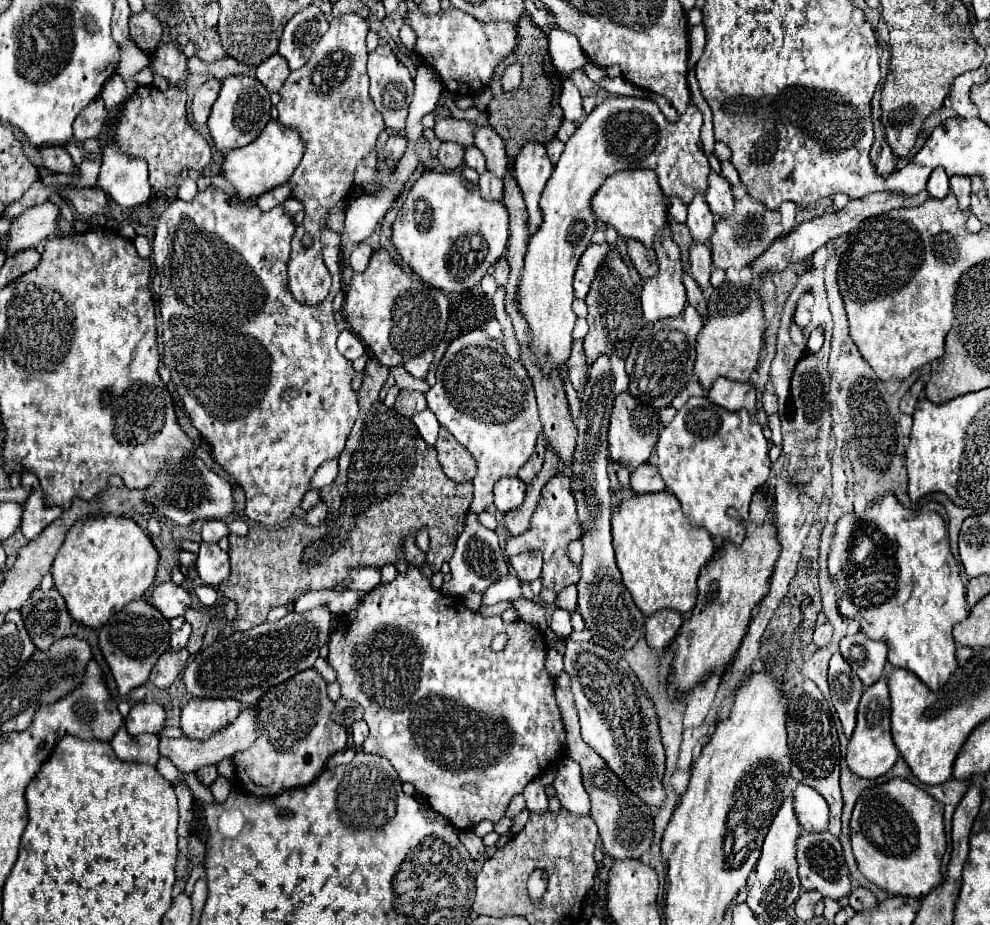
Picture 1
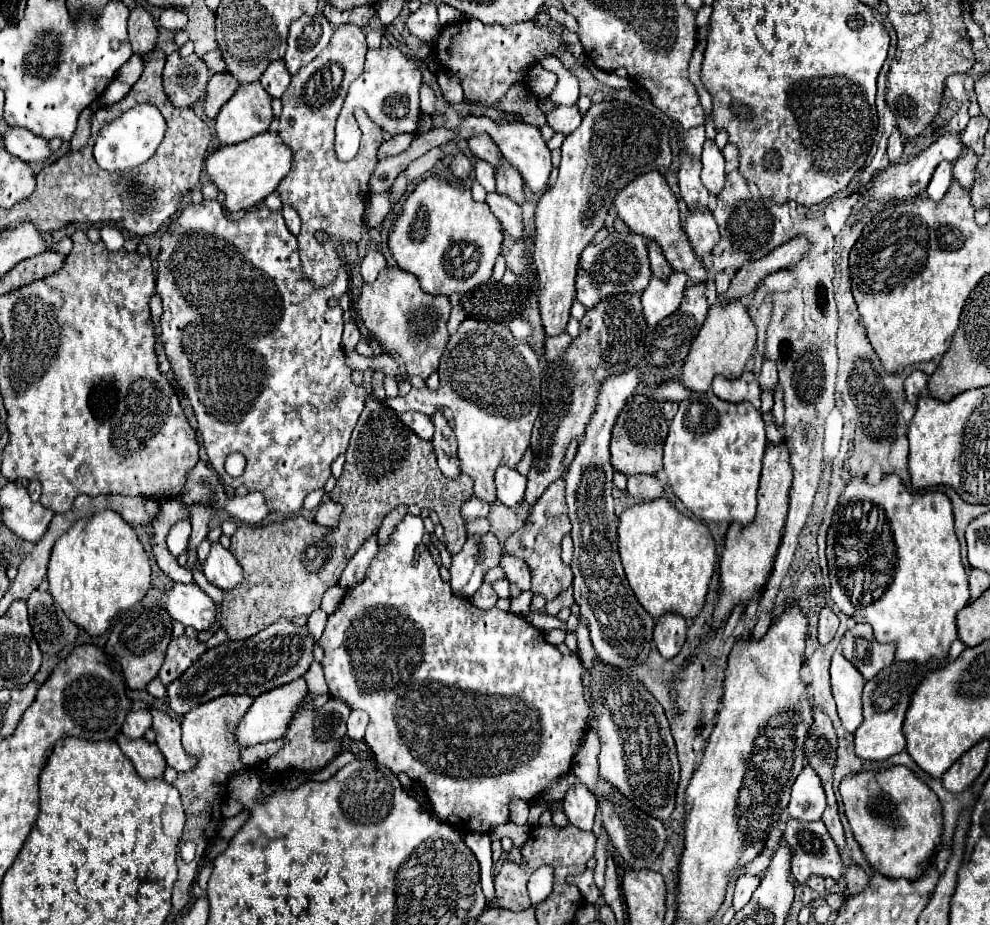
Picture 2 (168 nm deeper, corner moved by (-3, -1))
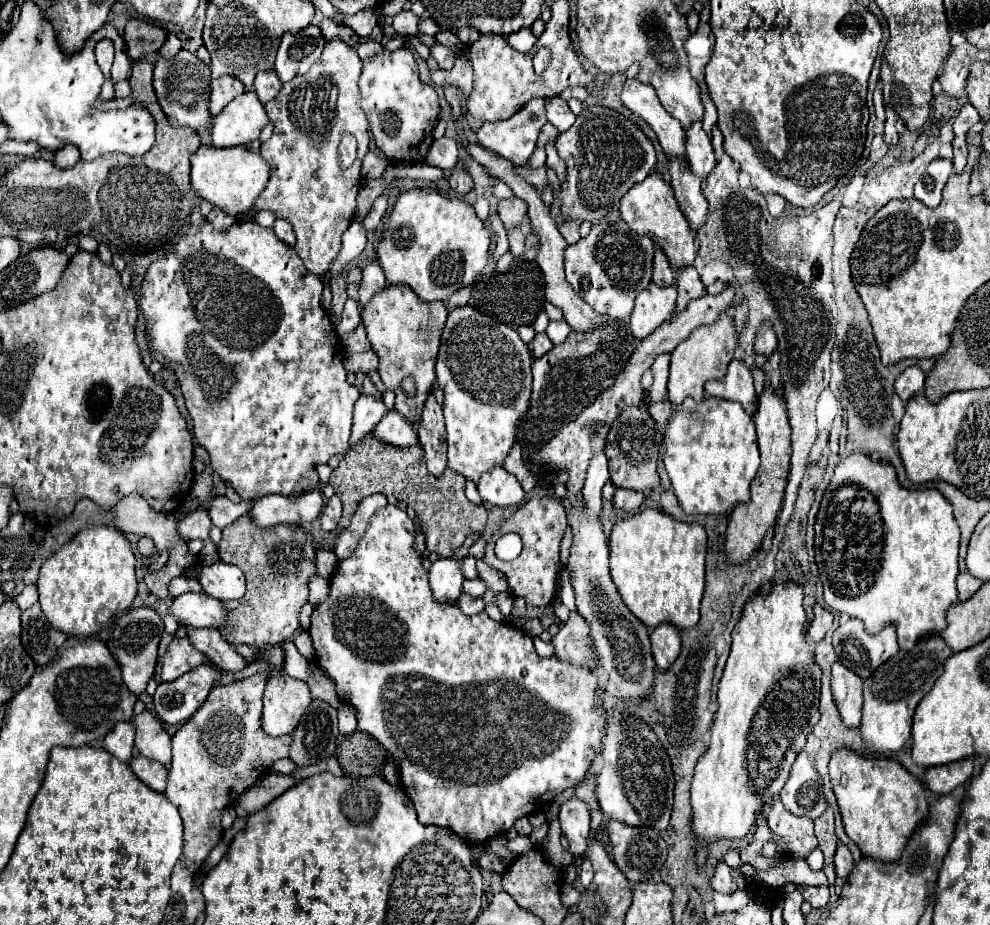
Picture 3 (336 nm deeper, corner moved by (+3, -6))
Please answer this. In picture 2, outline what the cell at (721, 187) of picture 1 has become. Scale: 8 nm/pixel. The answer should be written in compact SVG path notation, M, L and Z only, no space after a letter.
M706 138L702 148L702 184L712 192L718 194L724 186L726 172L724 172L724 156L714 140Z

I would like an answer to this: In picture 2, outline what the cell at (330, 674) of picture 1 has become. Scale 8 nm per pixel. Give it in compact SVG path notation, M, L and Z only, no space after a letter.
M314 660L314 662L310 664L304 680L308 682L310 694L314 694L314 696L324 696L324 694L328 694L328 686L326 686L326 680L324 680L324 672L322 672L320 662Z

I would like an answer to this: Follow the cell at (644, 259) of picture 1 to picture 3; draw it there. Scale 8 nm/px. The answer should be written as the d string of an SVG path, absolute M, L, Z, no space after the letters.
M656 249L654 253L654 271L652 271L652 281L658 287L668 287L674 283L674 275L672 275L672 267L668 263L668 259L664 257L664 253L660 249Z

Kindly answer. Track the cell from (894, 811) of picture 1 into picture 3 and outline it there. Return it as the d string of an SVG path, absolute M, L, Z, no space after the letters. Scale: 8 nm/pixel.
M836 753L832 757L830 779L846 835L860 847L862 855L882 863L898 861L916 827L928 817L924 785L898 761L864 759L854 753Z

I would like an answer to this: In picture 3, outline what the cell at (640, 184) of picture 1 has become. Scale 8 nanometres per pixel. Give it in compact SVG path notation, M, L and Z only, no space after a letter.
M652 173L642 183L636 183L622 199L620 199L620 217L630 225L632 231L650 237L662 251L666 253L672 269L684 269L694 263L696 249L694 249L694 237L688 229L688 221L684 221L684 215L680 213L680 207L676 205L676 199L672 197L672 185L662 179L660 173Z

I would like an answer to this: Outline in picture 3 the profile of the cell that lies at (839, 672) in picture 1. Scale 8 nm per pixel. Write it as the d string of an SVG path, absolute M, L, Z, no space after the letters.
M836 661L832 665L830 689L844 727L856 729L860 725L860 709L862 709L862 679Z

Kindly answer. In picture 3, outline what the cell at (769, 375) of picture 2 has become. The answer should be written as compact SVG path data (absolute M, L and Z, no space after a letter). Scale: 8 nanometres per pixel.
M762 325L758 335L756 335L756 345L754 345L754 353L756 355L766 355L770 357L774 351L778 349L778 341L774 335L774 329L770 325Z

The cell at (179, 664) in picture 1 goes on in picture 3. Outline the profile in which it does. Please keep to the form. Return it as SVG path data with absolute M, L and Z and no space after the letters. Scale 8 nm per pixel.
M172 639L168 645L168 651L162 659L162 681L174 681L180 675L192 671L194 667L208 663L204 653L196 651L188 639Z

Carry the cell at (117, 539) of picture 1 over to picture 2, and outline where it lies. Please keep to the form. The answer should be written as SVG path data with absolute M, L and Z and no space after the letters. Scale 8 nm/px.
M104 510L84 524L78 520L56 540L48 564L48 584L48 592L68 618L90 636L100 636L120 610L132 608L148 592L150 560L134 528L120 514Z

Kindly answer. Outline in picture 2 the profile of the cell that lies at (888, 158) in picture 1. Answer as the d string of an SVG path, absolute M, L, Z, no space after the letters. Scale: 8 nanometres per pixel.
M896 126L894 132L892 132L890 138L888 138L888 160L890 160L890 162L900 160L900 156L902 156L902 146L904 146L904 138L902 138L898 126Z

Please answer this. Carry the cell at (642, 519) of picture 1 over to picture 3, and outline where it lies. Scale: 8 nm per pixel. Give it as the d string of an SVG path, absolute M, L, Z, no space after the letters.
M642 509L640 513L614 523L610 533L610 573L626 607L648 627L672 623L678 629L690 629L698 623L698 605L704 593L704 559L706 531L698 523L682 523L658 509Z

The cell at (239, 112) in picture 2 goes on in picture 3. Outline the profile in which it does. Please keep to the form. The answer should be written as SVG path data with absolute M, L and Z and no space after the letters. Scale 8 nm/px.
M254 91L242 93L212 121L212 145L236 147L248 145L260 137L260 131L268 123L264 105Z

